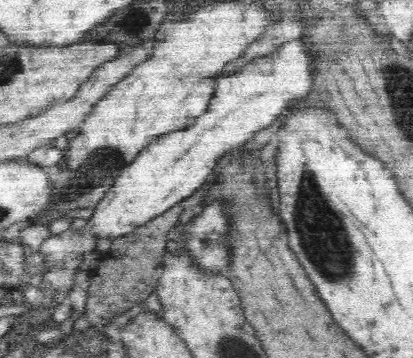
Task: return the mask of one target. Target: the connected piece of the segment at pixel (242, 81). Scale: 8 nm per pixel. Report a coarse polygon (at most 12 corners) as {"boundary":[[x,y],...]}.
{"boundary":[[300,41],[220,79],[206,113],[118,172],[37,252],[26,334],[56,323],[85,257],[190,197],[222,153],[309,93]]}

